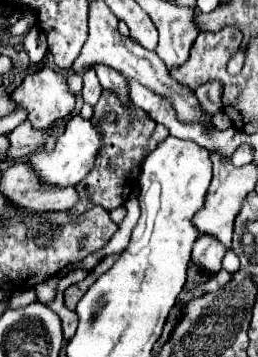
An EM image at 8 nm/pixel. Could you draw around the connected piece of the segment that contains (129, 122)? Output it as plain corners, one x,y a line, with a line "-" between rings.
103,90
101,100
93,108
91,122
97,124
97,128
101,128
101,134
103,134
101,152
97,154
95,166
89,172
89,176
85,176
85,180
81,180
75,186
79,200
69,210
69,216
79,216
85,210
93,208
93,204
99,204
107,210
123,206
125,200
129,198
129,194
137,188
137,180
139,180
139,172
141,172
141,160
147,152
147,142
155,130
155,122
145,112
141,112
141,108
123,106
119,102
119,98
107,90

